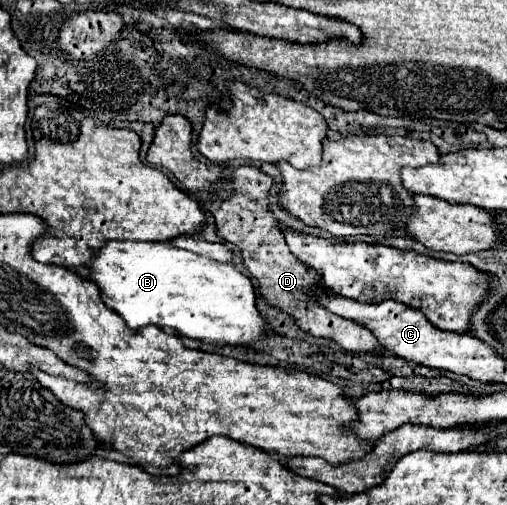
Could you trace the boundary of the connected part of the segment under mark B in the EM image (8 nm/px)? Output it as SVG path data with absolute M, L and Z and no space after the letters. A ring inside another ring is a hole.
M112 240L98 252L94 262L90 262L88 270L90 270L90 280L94 280L100 286L102 300L106 302L106 306L118 312L126 320L126 324L134 330L148 324L154 324L160 328L168 326L192 340L230 344L230 346L256 344L268 336L268 322L256 306L252 280L244 276L234 264L222 264L222 262L210 260L206 256L180 250L168 242L164 244L164 242Z

